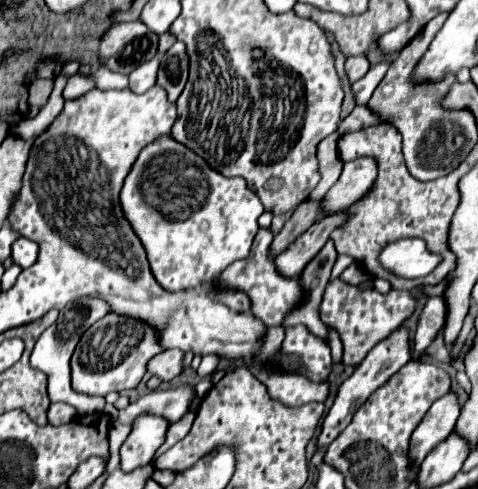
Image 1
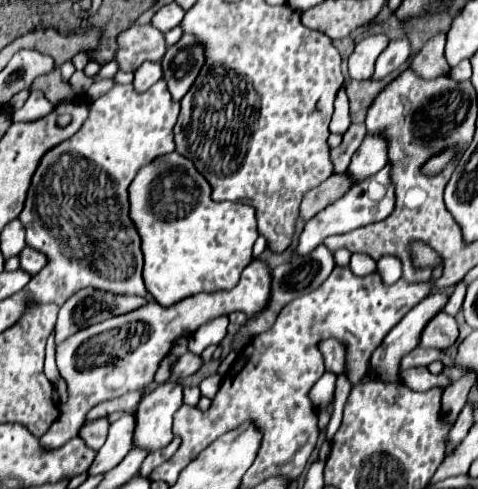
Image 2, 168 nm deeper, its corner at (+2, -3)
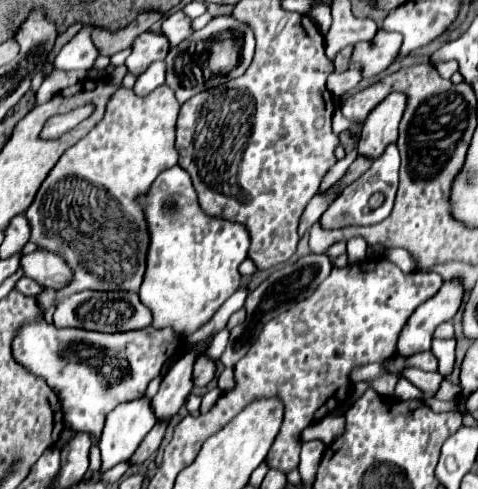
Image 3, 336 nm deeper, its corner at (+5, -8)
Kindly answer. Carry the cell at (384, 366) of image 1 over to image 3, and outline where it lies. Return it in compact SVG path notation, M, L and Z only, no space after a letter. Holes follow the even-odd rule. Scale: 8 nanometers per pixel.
M458 280L446 282L436 296L420 304L404 324L397 342L397 352L411 356L431 349L432 334L438 324L452 320L462 302L462 286Z

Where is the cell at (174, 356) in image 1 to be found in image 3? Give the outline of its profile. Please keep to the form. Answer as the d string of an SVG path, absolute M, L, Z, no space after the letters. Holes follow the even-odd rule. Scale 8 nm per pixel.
M198 356L194 362L194 372L192 372L192 382L194 386L206 386L214 378L216 366L208 356Z

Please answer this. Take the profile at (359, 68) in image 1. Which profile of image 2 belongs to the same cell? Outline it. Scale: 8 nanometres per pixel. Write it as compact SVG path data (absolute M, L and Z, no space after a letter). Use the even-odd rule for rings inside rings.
M383 33L361 39L355 45L353 53L349 55L349 79L351 81L371 79L375 71L375 61L387 45L389 45L389 37Z

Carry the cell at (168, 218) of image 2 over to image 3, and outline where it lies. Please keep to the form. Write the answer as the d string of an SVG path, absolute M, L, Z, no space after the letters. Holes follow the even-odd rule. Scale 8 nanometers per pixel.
M178 164L160 172L158 186L154 180L150 190L138 196L138 204L142 204L150 232L140 300L152 310L154 328L172 326L186 338L240 288L238 266L248 258L250 232L244 224L204 214L190 174Z

